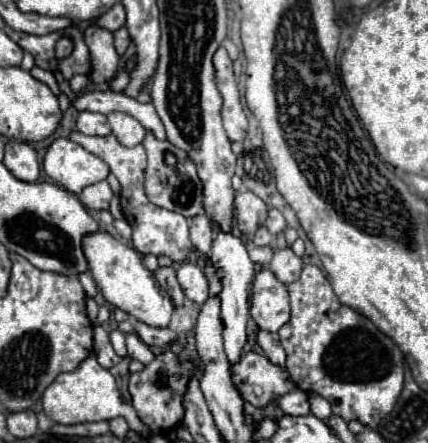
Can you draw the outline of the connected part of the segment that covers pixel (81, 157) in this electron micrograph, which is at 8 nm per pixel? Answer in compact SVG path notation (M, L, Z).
M55 139L43 159L45 173L69 193L79 195L87 185L107 179L109 167L97 155L71 139Z

